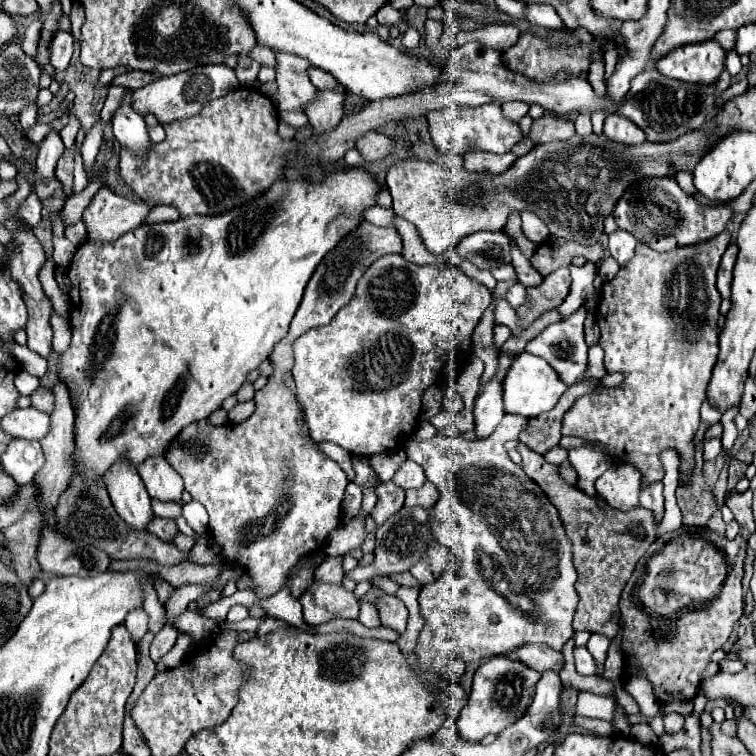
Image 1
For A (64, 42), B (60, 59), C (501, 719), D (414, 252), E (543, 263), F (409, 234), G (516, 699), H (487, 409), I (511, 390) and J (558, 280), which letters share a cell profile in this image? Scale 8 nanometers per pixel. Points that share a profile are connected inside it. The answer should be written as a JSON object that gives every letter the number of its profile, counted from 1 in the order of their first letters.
{"A":1,"B":1,"C":2,"D":3,"E":4,"F":3,"G":2,"H":5,"I":6,"J":7}

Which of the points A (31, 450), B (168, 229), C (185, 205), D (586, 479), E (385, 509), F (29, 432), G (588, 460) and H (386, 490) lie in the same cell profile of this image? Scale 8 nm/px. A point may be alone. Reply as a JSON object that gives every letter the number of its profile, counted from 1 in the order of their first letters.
{"A":1,"B":2,"C":3,"D":4,"E":5,"F":6,"G":4,"H":5}

